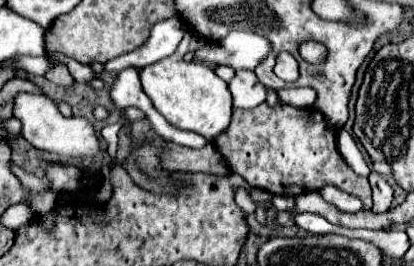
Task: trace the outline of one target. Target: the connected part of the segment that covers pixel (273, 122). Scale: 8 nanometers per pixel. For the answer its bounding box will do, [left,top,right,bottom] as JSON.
[214,102,372,210]

